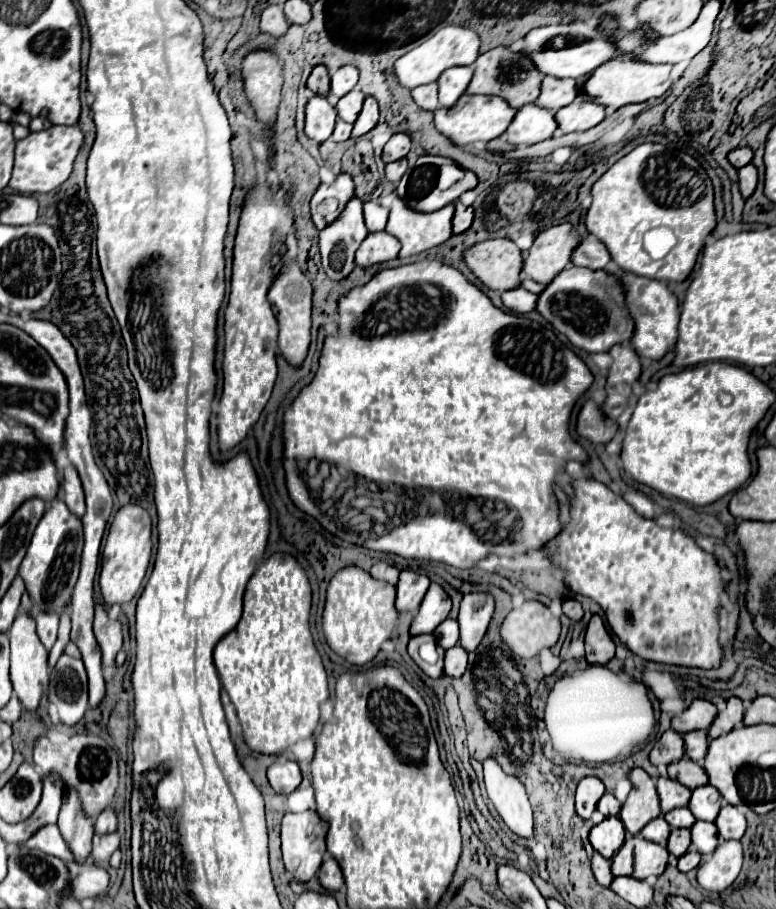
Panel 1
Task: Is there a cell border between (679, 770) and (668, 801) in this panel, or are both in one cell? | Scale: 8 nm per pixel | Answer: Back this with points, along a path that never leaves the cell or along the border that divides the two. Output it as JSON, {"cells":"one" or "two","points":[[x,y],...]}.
{"cells":"two","points":[[665,774],[670,779],[674,779],[674,781],[678,781],[678,783],[682,783],[682,785],[692,790]]}

